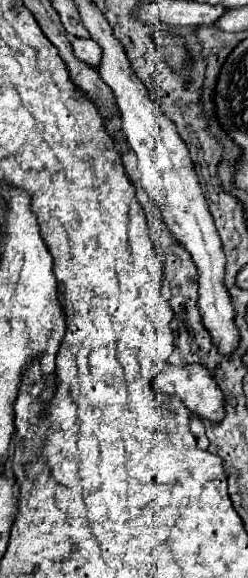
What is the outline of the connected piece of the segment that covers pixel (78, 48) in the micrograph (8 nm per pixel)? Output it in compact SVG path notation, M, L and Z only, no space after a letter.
M73 36L73 52L77 58L85 60L89 66L97 68L99 62L101 62L101 48L91 40L91 38L79 38L79 36Z

